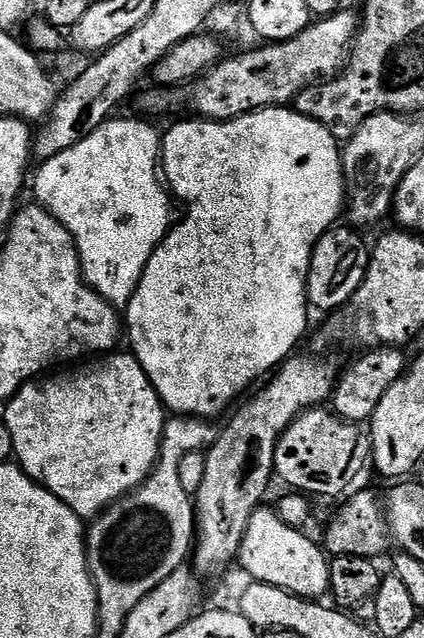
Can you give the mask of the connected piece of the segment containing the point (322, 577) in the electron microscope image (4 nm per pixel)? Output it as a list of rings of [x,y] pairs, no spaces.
[[[260,506],[248,522],[248,530],[238,551],[237,563],[242,564],[251,581],[276,586],[280,590],[301,596],[303,600],[317,601],[330,590],[330,560],[305,535],[305,531],[288,526],[273,507]]]

